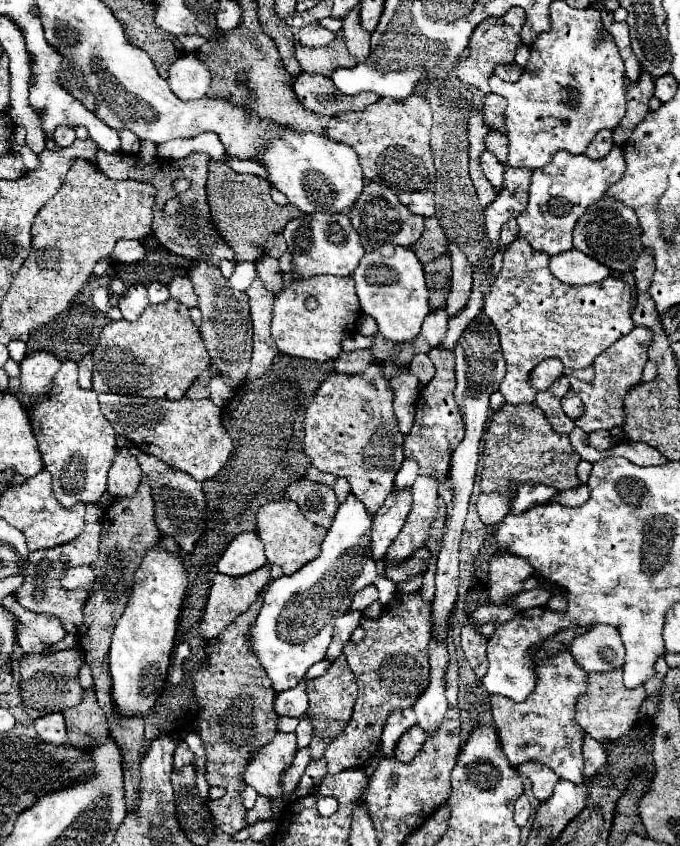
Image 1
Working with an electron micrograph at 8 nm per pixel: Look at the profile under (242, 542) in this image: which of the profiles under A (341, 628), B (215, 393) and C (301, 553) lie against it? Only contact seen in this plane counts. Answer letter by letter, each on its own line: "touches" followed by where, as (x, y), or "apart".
A: apart
B: apart
C: touches (263, 546)

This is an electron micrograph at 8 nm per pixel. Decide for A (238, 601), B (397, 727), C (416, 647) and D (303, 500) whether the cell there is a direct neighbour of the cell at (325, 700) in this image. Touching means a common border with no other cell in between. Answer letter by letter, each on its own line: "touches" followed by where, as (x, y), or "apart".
A: apart
B: apart
C: touches (353, 703)
D: apart

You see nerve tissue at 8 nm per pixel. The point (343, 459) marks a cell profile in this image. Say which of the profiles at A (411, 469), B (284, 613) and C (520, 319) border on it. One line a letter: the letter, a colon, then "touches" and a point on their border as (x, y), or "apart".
A: touches (396, 472)
B: touches (362, 503)
C: apart

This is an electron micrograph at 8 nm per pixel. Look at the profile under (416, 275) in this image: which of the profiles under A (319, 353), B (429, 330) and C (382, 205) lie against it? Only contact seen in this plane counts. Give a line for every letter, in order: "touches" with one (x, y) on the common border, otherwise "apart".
A: touches (356, 294)
B: touches (423, 321)
C: touches (389, 255)

